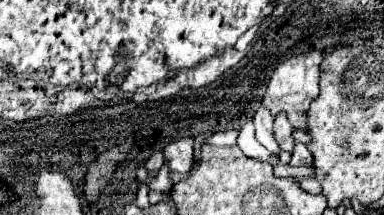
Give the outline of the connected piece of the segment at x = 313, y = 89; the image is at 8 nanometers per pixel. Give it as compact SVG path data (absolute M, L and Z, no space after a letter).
M311 50L311 52L303 52L303 54L287 58L273 70L267 92L263 96L263 104L271 110L273 116L279 112L285 112L289 122L293 124L293 128L305 128L305 114L309 110L309 104L319 94L319 64L321 64L321 60L323 60L321 52Z

